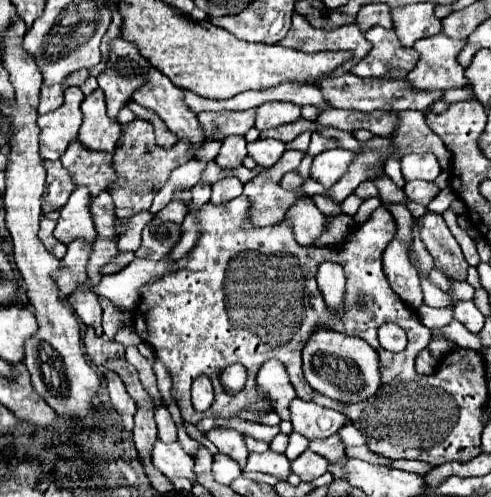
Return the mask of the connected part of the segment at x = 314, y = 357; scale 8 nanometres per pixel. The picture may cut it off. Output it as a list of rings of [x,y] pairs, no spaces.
[[[320,328],[314,332],[314,336],[310,336],[308,344],[304,346],[302,362],[304,362],[304,378],[308,380],[308,384],[316,392],[334,398],[342,404],[364,402],[376,396],[378,388],[382,386],[378,352],[356,336],[346,336]]]

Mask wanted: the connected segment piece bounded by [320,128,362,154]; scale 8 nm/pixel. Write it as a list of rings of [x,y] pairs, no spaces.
[[[324,128],[324,130],[320,130],[320,132],[322,132],[324,136],[332,136],[332,138],[336,138],[340,148],[352,150],[354,154],[360,152],[360,148],[362,148],[362,144],[360,144],[350,132],[342,132],[342,130],[336,130],[336,128]]]

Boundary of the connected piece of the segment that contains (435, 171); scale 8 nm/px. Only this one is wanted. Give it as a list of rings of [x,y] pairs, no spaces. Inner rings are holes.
[[[430,152],[426,154],[410,154],[410,156],[404,156],[402,160],[402,174],[404,174],[404,180],[410,182],[410,180],[428,180],[428,182],[434,182],[438,178],[438,174],[442,172],[436,156],[432,156]]]

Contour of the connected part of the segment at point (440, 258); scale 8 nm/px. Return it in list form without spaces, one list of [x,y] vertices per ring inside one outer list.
[[[426,212],[424,216],[418,218],[420,224],[420,238],[426,244],[428,252],[434,258],[434,264],[446,272],[450,280],[466,280],[468,264],[464,260],[464,254],[450,234],[442,214],[436,212]]]

